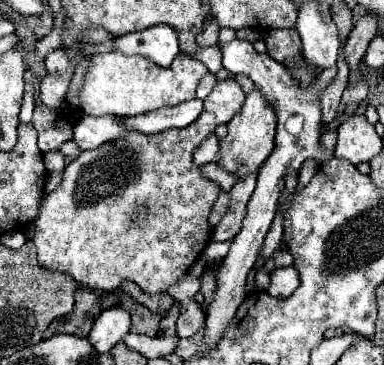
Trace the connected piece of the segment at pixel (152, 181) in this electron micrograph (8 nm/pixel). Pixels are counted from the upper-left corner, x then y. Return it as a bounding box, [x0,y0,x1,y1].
[33,78,245,294]

